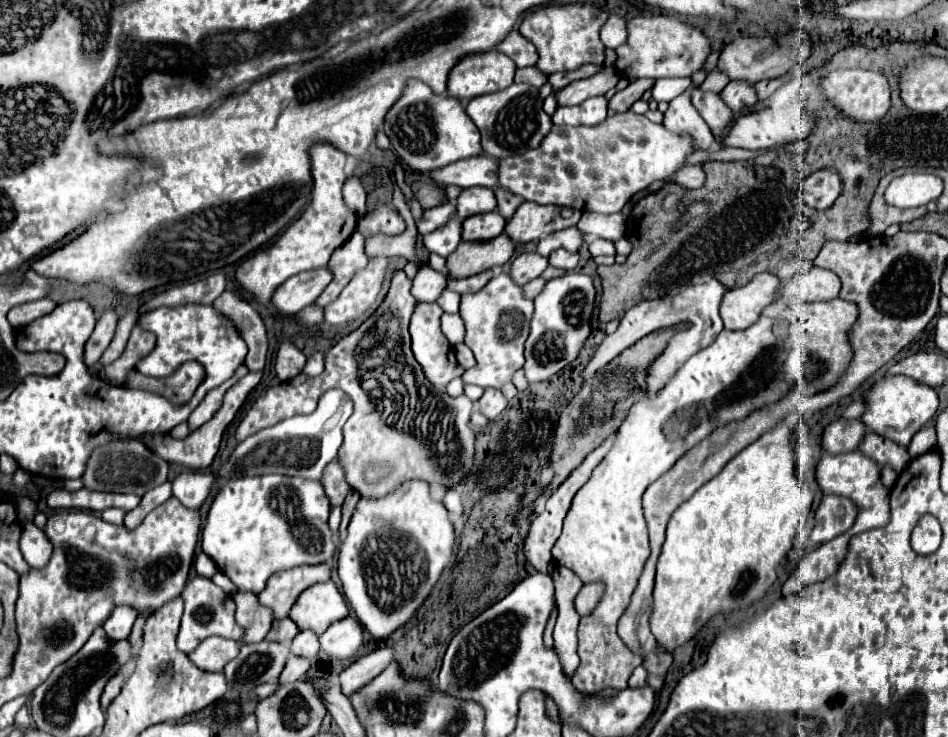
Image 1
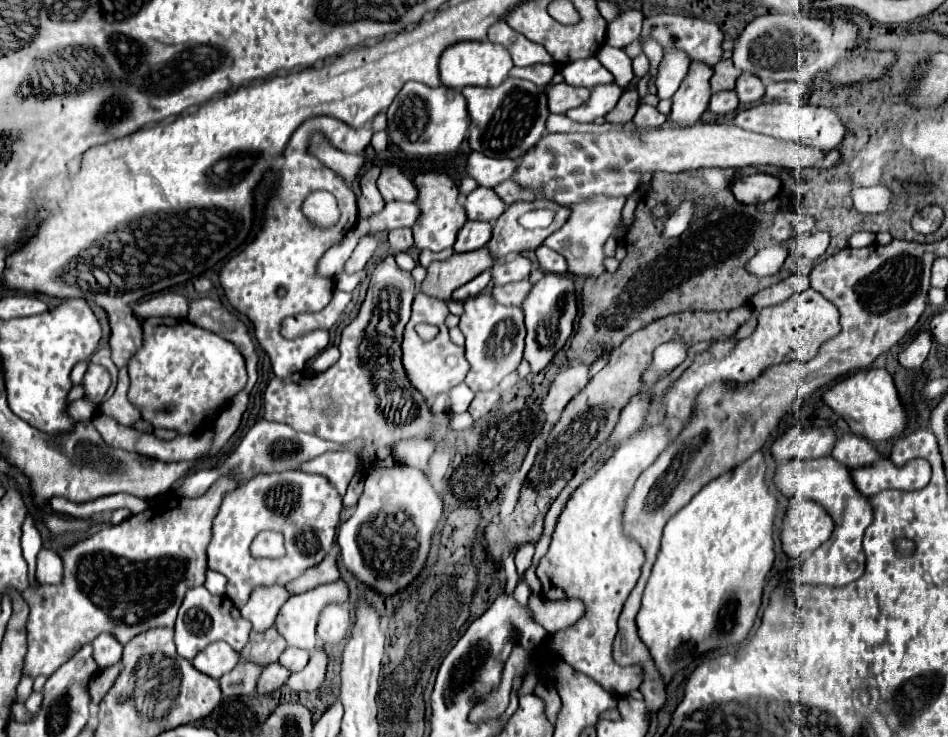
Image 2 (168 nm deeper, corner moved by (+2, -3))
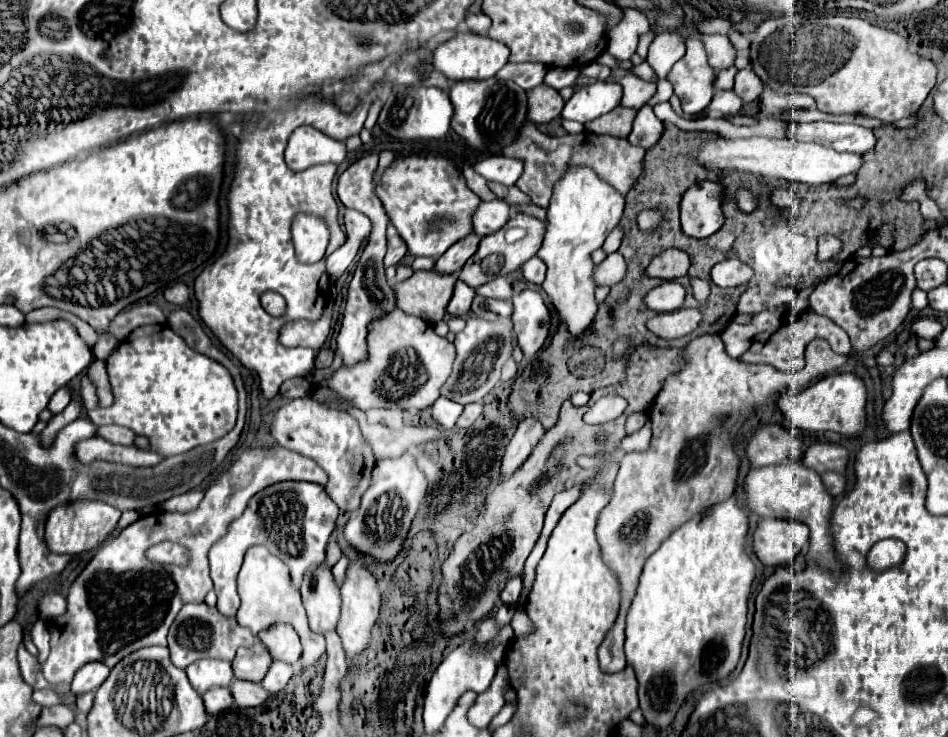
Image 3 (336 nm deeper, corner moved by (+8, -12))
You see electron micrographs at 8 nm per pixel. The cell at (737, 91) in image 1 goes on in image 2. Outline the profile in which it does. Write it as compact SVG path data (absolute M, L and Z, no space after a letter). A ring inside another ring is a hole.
M742 73L736 81L736 93L740 97L740 103L754 103L754 101L762 99L764 91L766 91L766 87L756 75Z

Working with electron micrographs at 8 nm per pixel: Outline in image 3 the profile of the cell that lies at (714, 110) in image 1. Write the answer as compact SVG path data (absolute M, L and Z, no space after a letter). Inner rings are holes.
M724 90L716 92L714 98L712 98L712 102L710 102L710 106L708 106L710 112L720 114L724 118L736 116L740 108L742 108L742 100L732 90L728 90L728 92L724 92Z

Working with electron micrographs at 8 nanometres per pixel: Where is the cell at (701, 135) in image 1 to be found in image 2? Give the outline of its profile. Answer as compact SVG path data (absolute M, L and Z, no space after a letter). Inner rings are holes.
M696 61L690 65L684 83L676 91L676 97L672 97L674 99L670 115L672 121L680 125L692 125L702 117L712 97L710 77L712 77L712 67L708 67L706 63Z

